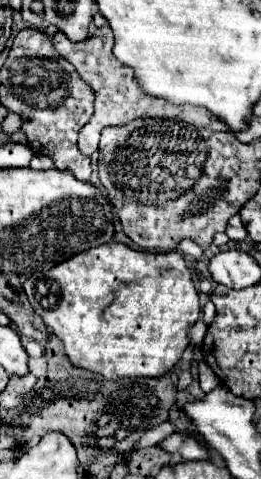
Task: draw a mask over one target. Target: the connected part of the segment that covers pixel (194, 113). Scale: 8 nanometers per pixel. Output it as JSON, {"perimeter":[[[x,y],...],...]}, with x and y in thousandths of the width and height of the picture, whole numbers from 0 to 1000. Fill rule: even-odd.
{"perimeter":[[[410,50],[372,58],[356,75],[341,75],[333,84],[310,84],[310,88],[264,84],[241,67],[218,67],[195,79],[195,88],[203,88],[211,104],[226,104],[226,113],[287,138],[287,146],[303,150],[303,159],[333,175],[356,167],[364,234],[356,234],[349,251],[303,276],[303,313],[318,322],[349,326],[349,322],[364,322],[379,313],[379,288],[387,288],[387,276],[410,263],[471,263],[471,259],[510,255],[525,246],[648,246],[648,251],[693,251],[693,255],[739,259],[755,267],[816,271],[816,276],[862,271],[862,259],[847,251],[831,251],[824,242],[808,242],[808,234],[793,234],[785,225],[755,225],[755,221],[732,221],[732,217],[670,221],[670,217],[648,217],[632,209],[594,209],[571,196],[556,196],[517,175],[517,167],[502,159],[502,146],[487,146],[487,138],[471,138],[433,117],[433,109],[425,109],[425,100],[433,100],[433,67],[425,67],[425,58]]]}

